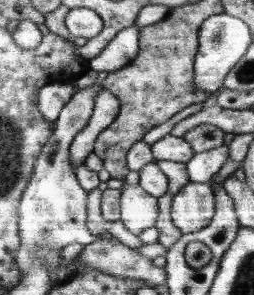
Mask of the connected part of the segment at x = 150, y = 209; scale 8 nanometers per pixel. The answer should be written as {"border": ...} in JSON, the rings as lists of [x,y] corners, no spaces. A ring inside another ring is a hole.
{"border":[[[124,183],[120,197],[120,223],[132,234],[153,228],[158,217],[158,197],[152,196],[138,185]]]}

